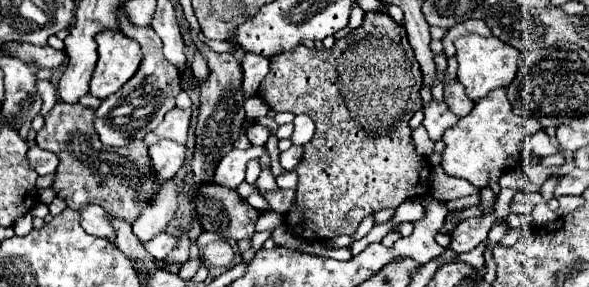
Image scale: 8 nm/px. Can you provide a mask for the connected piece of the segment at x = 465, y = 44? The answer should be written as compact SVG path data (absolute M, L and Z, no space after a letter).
M478 34L462 36L456 42L456 58L458 58L458 80L464 84L466 94L470 100L480 100L488 92L496 88L506 88L516 78L516 72L522 66L522 52L514 46L508 46L492 36L484 38Z

